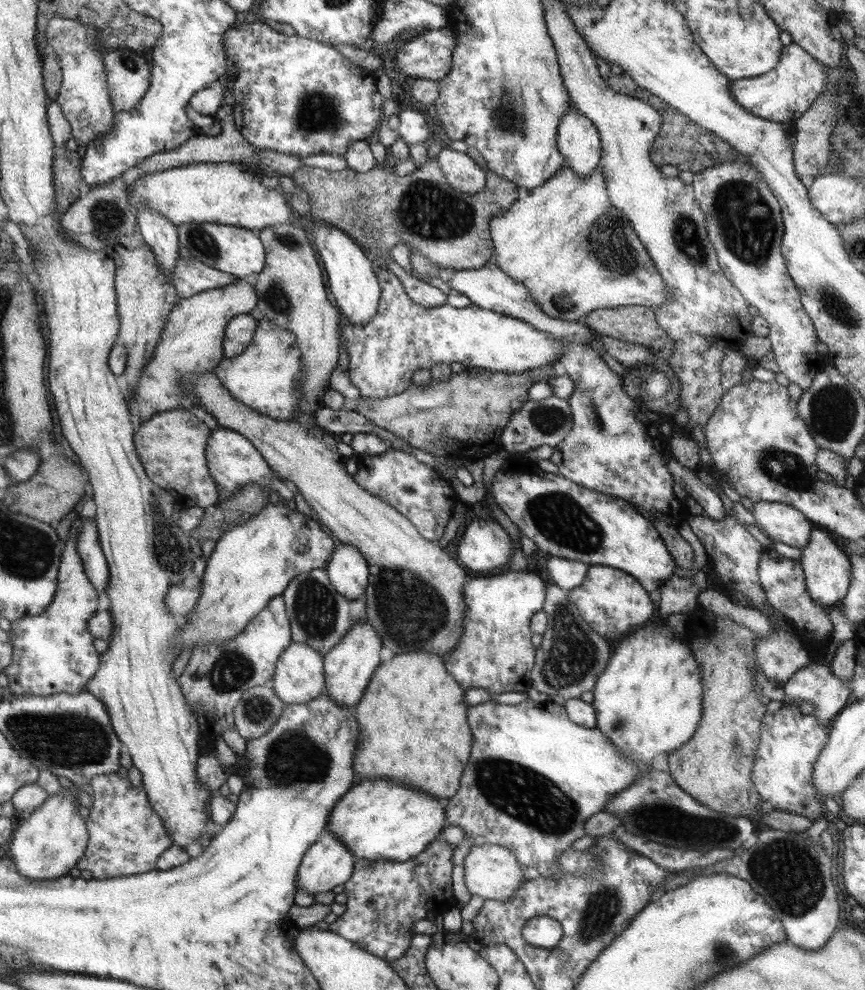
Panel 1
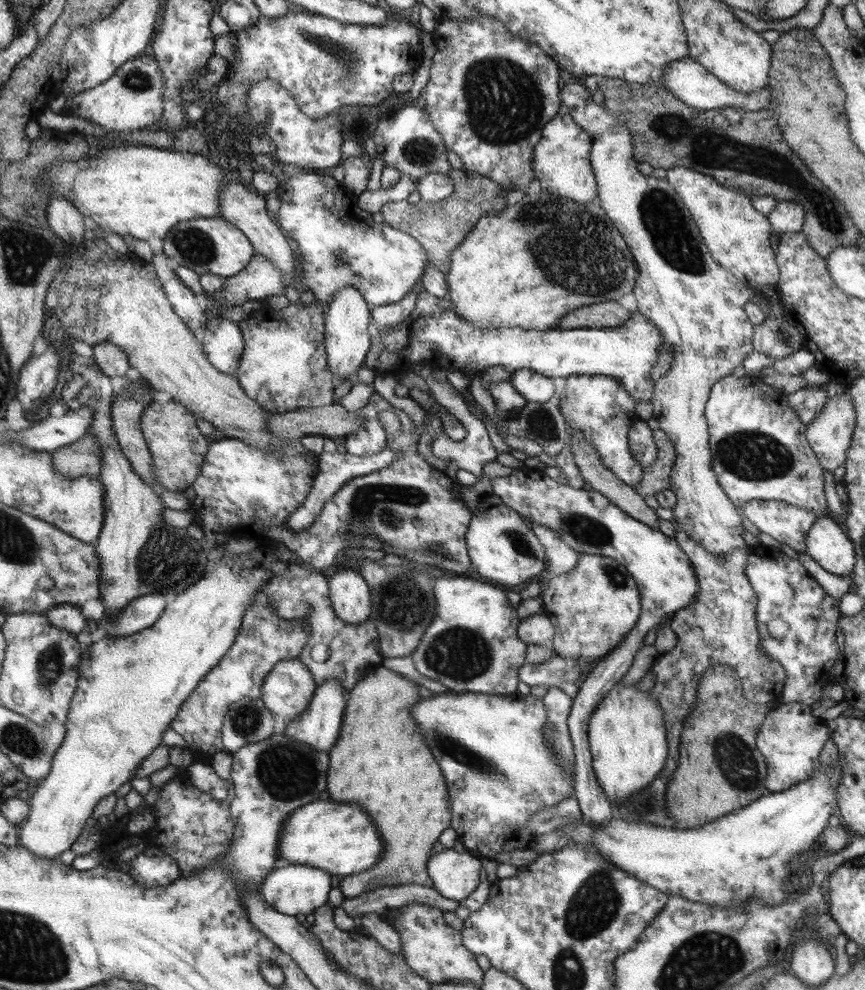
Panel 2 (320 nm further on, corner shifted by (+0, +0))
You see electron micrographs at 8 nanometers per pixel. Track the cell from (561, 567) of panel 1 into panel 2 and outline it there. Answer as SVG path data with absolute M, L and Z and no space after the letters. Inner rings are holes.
M532 522L532 532L536 534L545 548L546 570L548 578L571 571L578 564L580 553L569 547L559 534L547 526Z

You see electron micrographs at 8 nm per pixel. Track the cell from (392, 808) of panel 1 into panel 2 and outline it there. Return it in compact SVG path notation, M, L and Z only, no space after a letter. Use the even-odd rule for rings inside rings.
M314 802L298 808L294 816L285 820L278 850L281 865L309 865L344 877L377 867L386 852L368 814L356 804L338 802Z

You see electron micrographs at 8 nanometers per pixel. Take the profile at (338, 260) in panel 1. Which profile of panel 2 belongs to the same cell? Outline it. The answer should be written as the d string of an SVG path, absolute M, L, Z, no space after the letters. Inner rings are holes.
M353 286L338 291L331 302L325 305L325 349L328 352L330 373L346 381L365 364L372 346L371 307L364 293Z

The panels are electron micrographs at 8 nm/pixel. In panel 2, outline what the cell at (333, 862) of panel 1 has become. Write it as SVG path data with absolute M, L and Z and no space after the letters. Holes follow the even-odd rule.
M278 865L260 887L260 894L266 902L277 909L277 912L285 913L287 916L309 916L318 907L324 907L328 903L330 890L332 874L322 869L311 868L309 865Z

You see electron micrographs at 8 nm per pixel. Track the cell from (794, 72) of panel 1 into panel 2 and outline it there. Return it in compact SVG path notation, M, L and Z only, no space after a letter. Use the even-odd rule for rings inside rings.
M690 57L667 64L667 69L663 74L663 88L670 91L682 102L686 102L688 106L696 106L696 108L702 108L702 110L714 110L714 108L724 110L726 107L734 107L740 110L761 111L767 109L770 104L769 86L750 94L736 92Z

